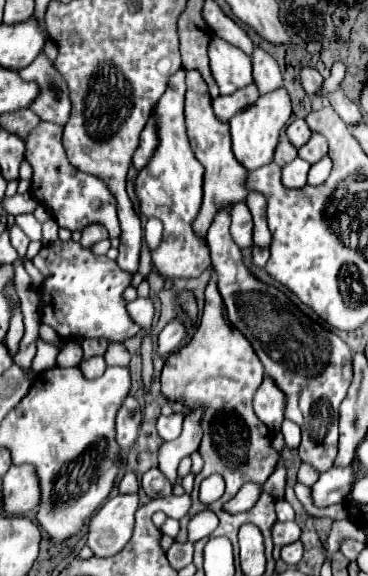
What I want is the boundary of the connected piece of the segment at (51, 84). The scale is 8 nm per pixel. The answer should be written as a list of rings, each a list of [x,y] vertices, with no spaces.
[[[41,52],[37,60],[33,60],[31,66],[19,70],[19,74],[25,80],[33,80],[41,86],[41,98],[33,102],[31,110],[45,122],[65,126],[71,114],[69,90],[65,86],[65,80],[57,74],[57,70],[53,70],[53,62],[49,62]]]

